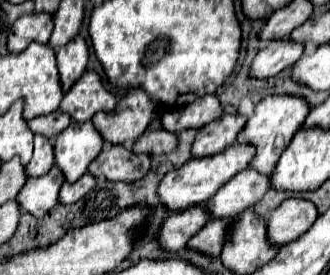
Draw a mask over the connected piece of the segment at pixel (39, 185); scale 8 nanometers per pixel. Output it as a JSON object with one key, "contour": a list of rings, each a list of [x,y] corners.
{"contour":[[[53,167],[43,177],[27,179],[27,183],[17,195],[17,203],[23,211],[41,219],[57,203],[57,193],[61,185],[63,185],[63,173],[59,173],[59,169]]]}

